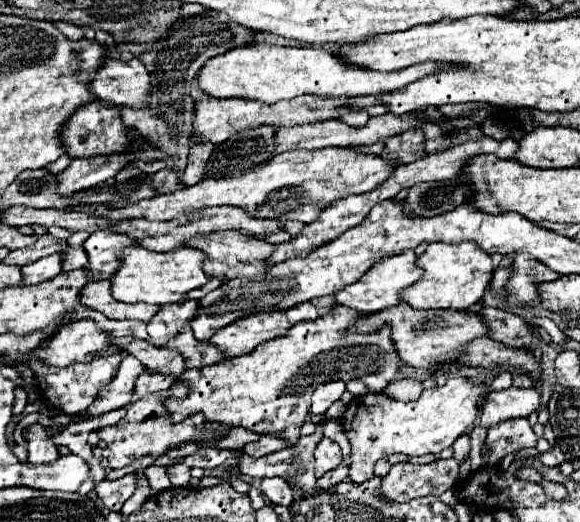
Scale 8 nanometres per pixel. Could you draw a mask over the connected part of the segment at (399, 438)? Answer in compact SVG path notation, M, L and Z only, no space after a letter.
M500 372L490 380L480 378L466 378L466 376L450 376L444 386L426 388L418 400L400 402L388 398L384 394L364 394L350 402L348 410L342 418L342 430L352 446L352 464L350 464L350 478L352 482L370 480L374 464L394 452L408 454L408 456L422 456L422 454L438 454L444 448L452 446L464 430L476 422L478 418L478 402L484 398L488 390L502 390L510 388L512 378L510 372Z

